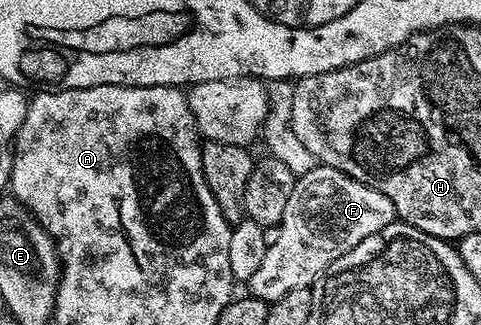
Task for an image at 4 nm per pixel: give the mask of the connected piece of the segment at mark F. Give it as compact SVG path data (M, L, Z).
M318 163L314 169L297 179L291 191L291 199L287 199L287 211L283 211L280 238L269 246L267 255L263 255L263 264L259 266L259 271L251 275L247 283L248 292L261 301L272 303L283 299L287 291L308 289L335 259L347 255L347 251L351 251L351 247L359 247L359 243L367 239L367 235L375 235L375 231L383 231L383 227L396 220L398 220L397 212L391 199L387 199L387 195L355 179L345 177L343 171L335 167Z

